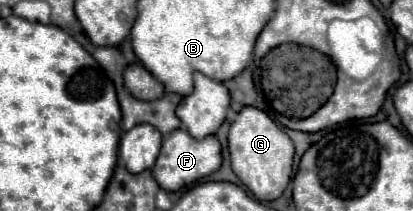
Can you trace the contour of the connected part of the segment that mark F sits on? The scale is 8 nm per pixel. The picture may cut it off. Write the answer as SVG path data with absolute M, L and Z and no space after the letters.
M176 129L170 135L166 135L164 143L162 143L162 151L156 159L156 165L152 167L152 175L156 177L158 185L164 191L178 191L182 188L196 183L202 177L214 173L222 163L222 151L220 151L220 143L214 135L208 135L204 139L194 139L188 135L186 129Z

